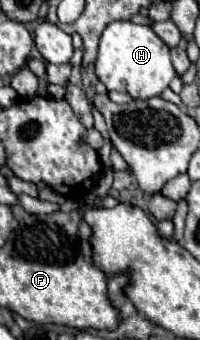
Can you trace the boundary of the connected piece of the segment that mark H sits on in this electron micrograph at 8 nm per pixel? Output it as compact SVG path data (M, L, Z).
M113 21L105 27L99 41L99 53L95 61L95 71L99 81L105 83L107 91L129 93L135 99L149 99L161 95L175 77L169 47L157 37L149 25L139 25L133 21Z

